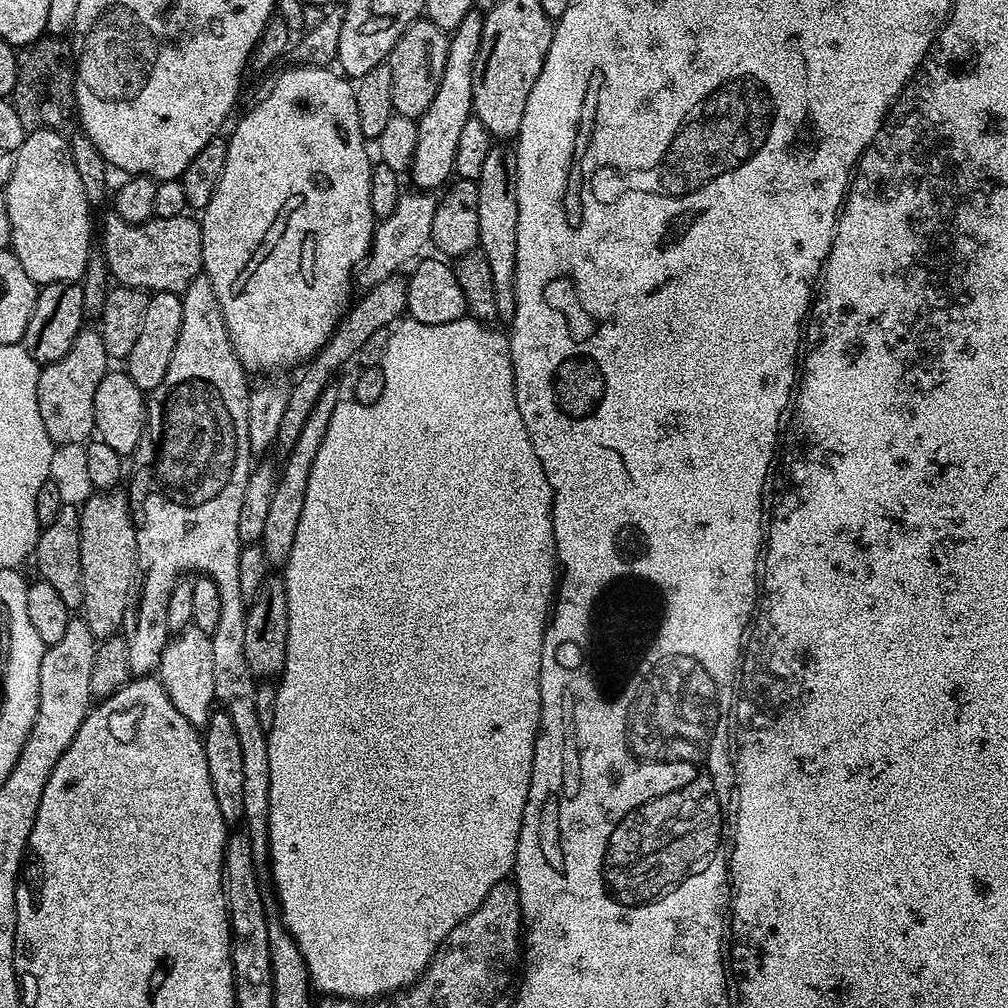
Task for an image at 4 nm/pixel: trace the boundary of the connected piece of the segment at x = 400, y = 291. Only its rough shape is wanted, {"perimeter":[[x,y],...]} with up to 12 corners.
{"perimeter":[[405,275],[373,285],[291,385],[276,443],[294,446],[331,379],[407,313]]}

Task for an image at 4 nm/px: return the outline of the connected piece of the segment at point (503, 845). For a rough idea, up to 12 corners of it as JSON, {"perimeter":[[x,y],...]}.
{"perimeter":[[391,329],[283,565],[270,877],[407,989],[516,866],[558,588],[509,337]]}

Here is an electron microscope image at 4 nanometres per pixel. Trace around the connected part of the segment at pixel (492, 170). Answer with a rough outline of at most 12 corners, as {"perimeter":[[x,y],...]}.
{"perimeter":[[491,147],[477,177],[478,245],[497,321],[516,313],[518,162]]}

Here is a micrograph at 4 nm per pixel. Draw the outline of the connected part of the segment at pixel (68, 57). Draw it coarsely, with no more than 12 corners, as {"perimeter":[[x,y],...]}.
{"perimeter":[[45,34],[17,51],[10,97],[25,129],[74,116],[71,43]]}

